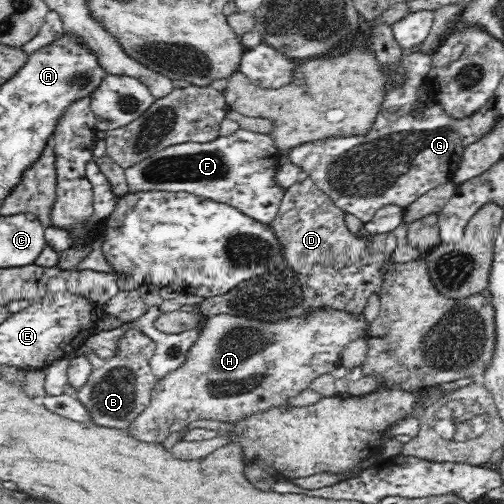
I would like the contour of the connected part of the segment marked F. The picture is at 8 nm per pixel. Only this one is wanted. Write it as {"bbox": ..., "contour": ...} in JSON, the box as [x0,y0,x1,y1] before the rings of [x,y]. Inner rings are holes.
{"bbox":[125,129,285,225],"contour":[[[238,129],[228,136],[218,136],[212,142],[183,142],[155,153],[125,169],[130,193],[148,190],[188,192],[236,207],[264,224],[270,225],[274,220],[285,191],[273,179],[280,168],[281,152],[270,135]]]}

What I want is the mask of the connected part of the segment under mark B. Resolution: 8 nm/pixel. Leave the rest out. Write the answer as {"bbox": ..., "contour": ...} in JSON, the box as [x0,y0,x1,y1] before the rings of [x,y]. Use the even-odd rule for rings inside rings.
{"bbox":[77,327,157,430],"contour":[[[132,327],[117,340],[118,352],[112,358],[101,358],[90,349],[86,357],[91,363],[92,375],[78,392],[77,400],[88,409],[90,423],[106,428],[125,430],[149,406],[152,390],[157,386],[156,376],[150,367],[155,342],[142,331]]]}

